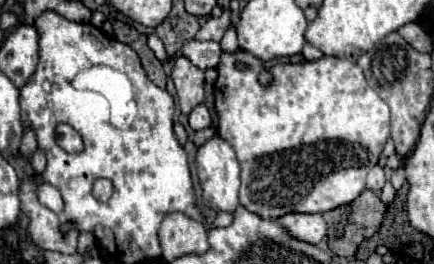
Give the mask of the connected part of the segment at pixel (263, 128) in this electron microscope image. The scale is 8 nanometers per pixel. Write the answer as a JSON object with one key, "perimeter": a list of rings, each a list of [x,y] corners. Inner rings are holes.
{"perimeter":[[[237,49],[235,53],[225,51],[217,67],[217,135],[233,147],[241,165],[239,203],[265,219],[277,219],[287,213],[325,213],[357,199],[357,195],[365,189],[365,177],[371,165],[377,163],[389,137],[387,103],[367,85],[363,71],[347,59],[323,57],[319,61],[305,61],[299,65],[277,63],[269,69],[273,75],[273,83],[269,87],[259,83],[259,73],[263,73],[263,69],[263,61],[243,49]],[[235,61],[245,61],[249,69],[235,69]]]}

